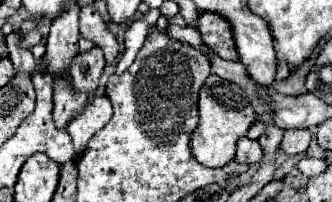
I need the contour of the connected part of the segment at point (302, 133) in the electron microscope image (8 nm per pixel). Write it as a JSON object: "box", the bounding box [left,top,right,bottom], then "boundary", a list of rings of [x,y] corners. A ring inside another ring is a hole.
{"box":[279,129,311,155],"boundary":[[[287,129],[279,151],[287,155],[299,155],[299,153],[305,153],[305,149],[309,147],[309,141],[311,141],[309,129]]]}

